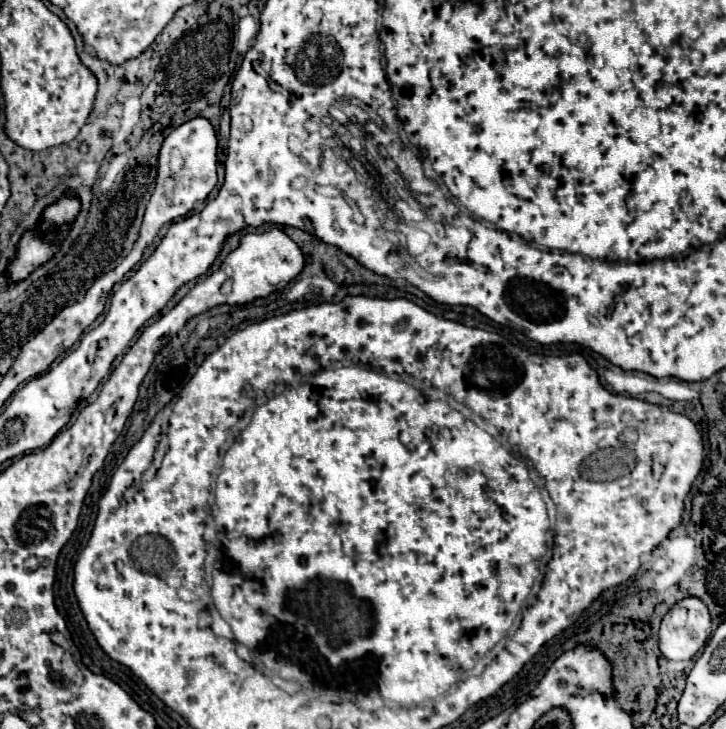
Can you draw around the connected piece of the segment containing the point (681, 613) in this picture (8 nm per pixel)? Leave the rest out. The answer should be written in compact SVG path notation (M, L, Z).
M696 596L678 600L660 626L660 650L668 660L690 660L710 636L710 612Z

